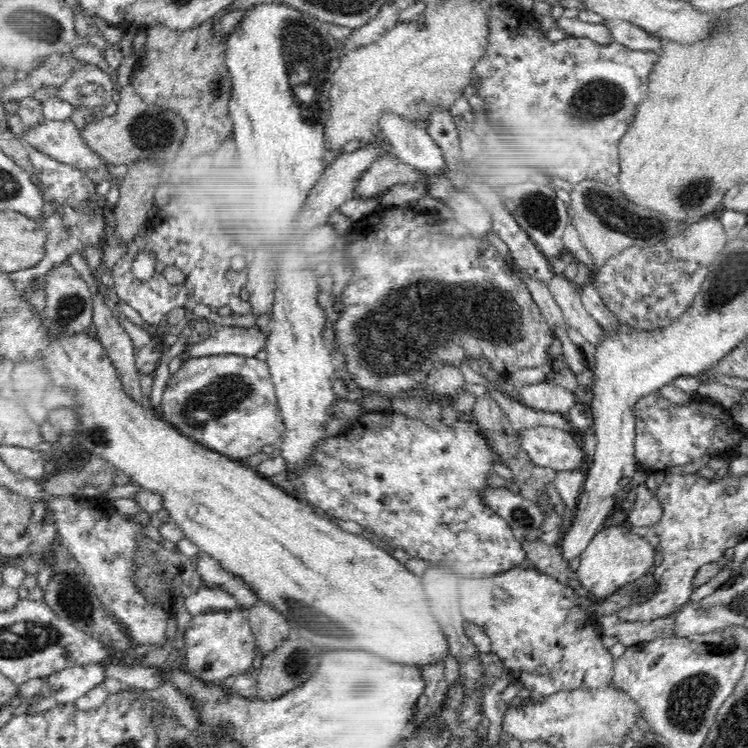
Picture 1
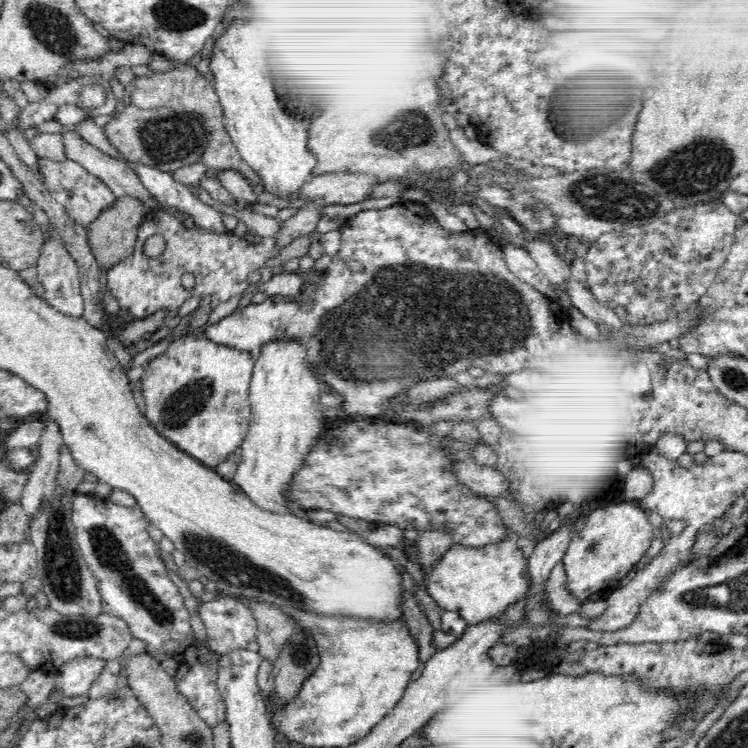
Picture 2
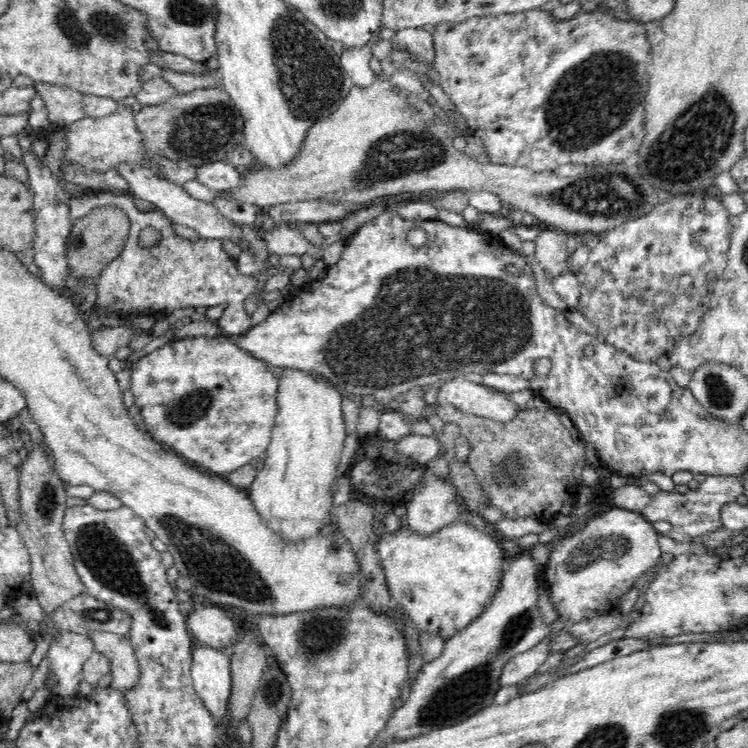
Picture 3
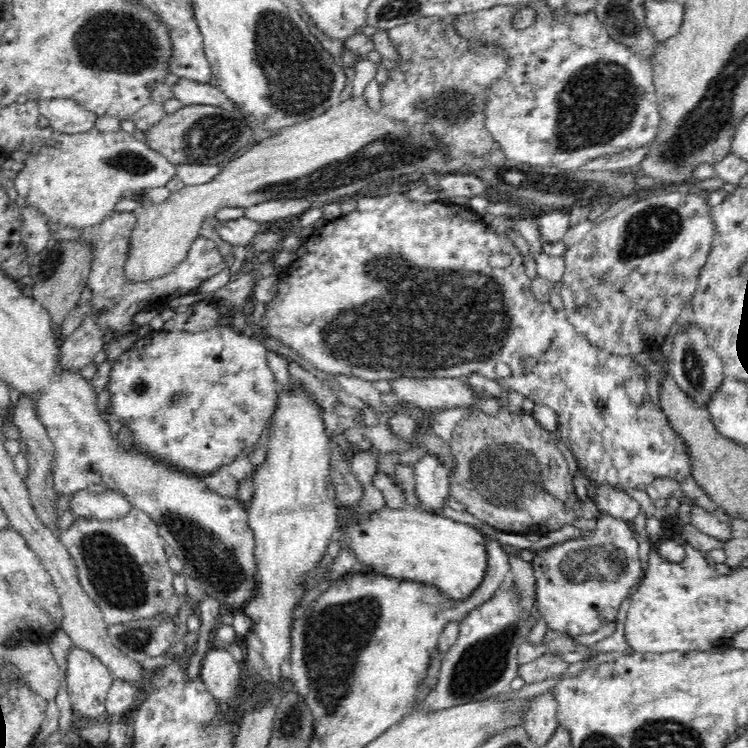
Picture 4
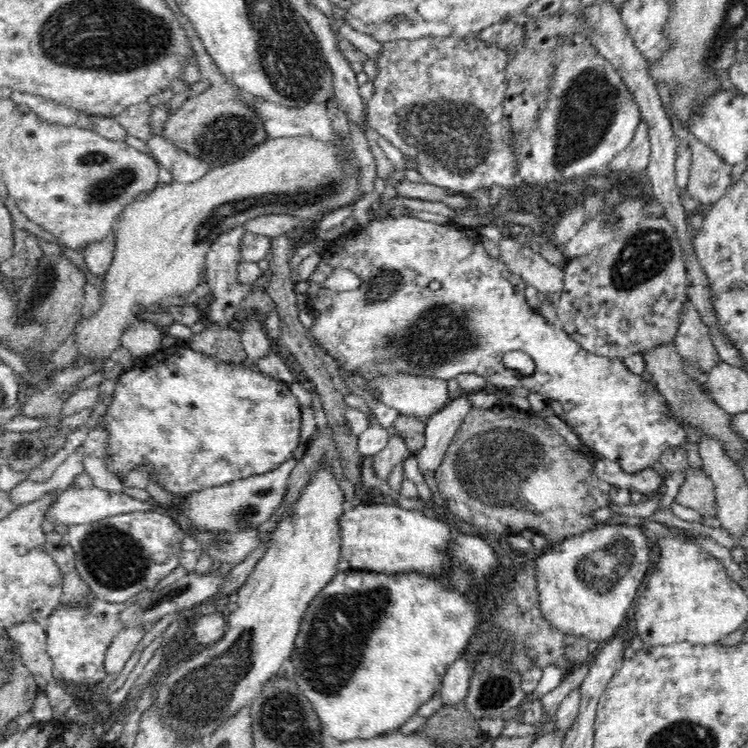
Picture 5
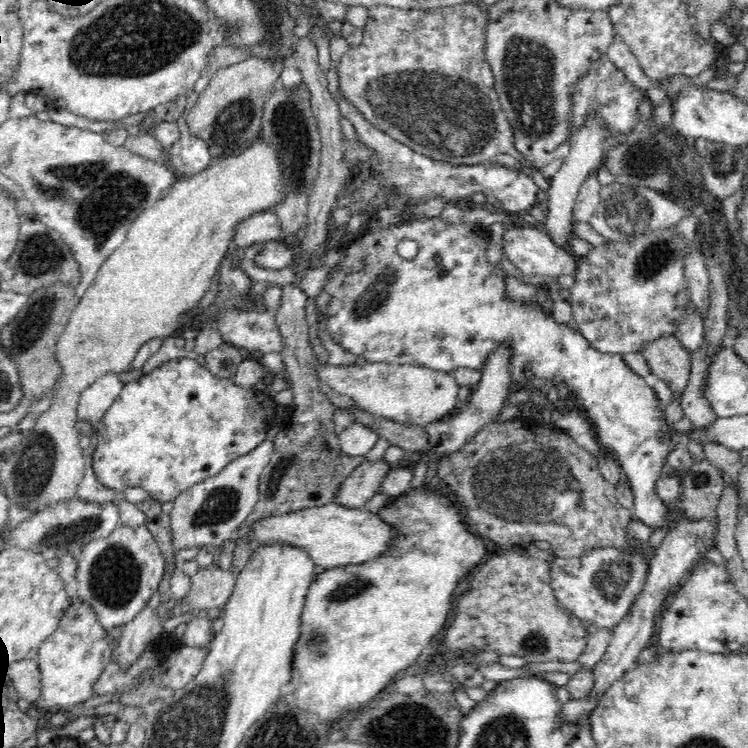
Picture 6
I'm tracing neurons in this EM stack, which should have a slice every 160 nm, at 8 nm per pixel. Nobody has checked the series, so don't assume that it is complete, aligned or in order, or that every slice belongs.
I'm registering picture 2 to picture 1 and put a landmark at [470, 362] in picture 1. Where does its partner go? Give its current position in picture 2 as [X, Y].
[462, 354]

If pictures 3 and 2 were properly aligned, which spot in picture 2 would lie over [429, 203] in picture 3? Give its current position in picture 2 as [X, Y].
[420, 192]

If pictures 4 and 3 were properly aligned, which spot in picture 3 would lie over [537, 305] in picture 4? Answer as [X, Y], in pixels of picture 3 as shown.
[546, 314]

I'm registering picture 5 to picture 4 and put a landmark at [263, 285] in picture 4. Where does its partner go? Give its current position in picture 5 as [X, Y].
[279, 308]

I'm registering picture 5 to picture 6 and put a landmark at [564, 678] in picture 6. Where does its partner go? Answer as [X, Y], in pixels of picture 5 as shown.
[565, 694]

